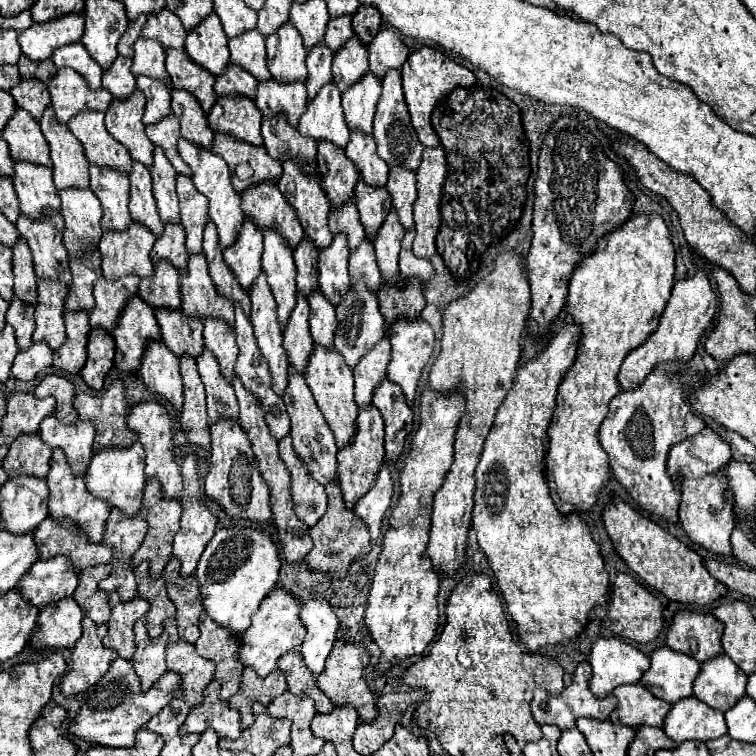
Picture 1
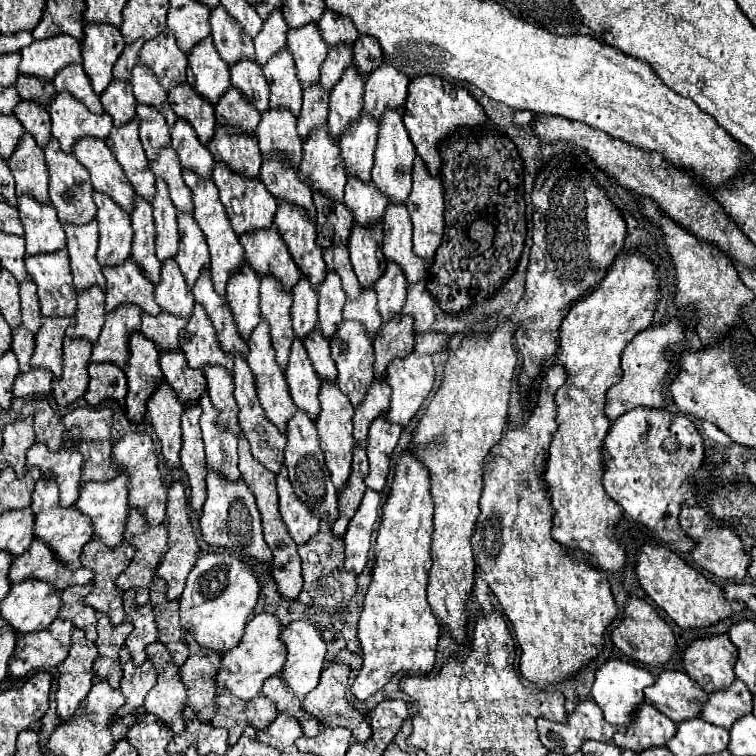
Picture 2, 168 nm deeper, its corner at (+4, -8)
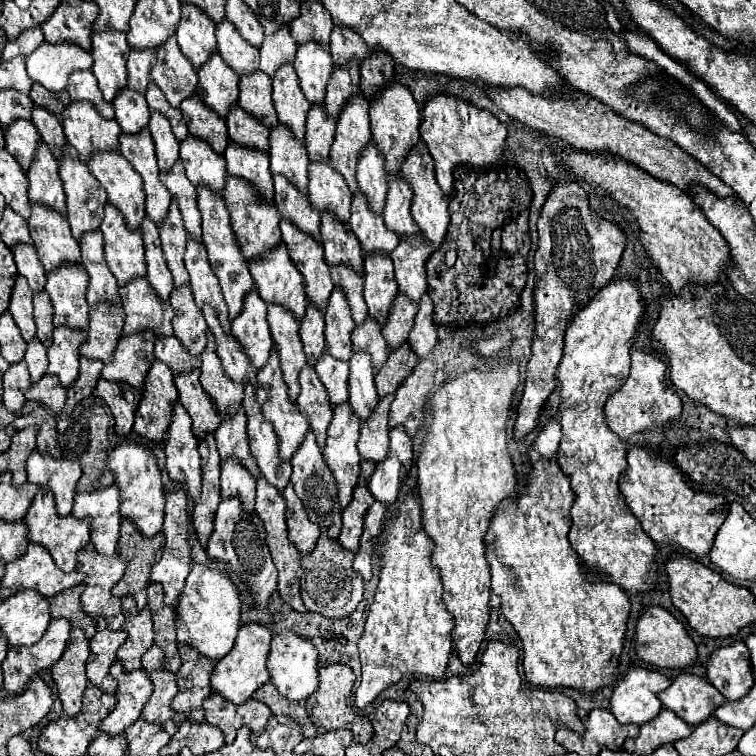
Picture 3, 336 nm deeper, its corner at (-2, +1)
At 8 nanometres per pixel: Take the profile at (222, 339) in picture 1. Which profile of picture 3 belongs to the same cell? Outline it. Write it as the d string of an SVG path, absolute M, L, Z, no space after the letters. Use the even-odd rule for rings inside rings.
M242 407L232 417L222 419L220 427L214 433L214 439L218 443L220 459L228 459L228 457L240 459L240 463L250 471L250 475L254 475L254 479L258 479L260 471L258 471L258 465L248 449L246 415L244 415Z

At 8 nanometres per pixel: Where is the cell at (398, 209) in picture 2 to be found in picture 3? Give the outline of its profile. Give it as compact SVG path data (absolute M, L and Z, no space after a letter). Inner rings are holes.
M418 237L402 239L400 245L390 253L394 263L396 283L410 301L418 303L418 299L426 293L426 261L434 253L432 245L426 245Z

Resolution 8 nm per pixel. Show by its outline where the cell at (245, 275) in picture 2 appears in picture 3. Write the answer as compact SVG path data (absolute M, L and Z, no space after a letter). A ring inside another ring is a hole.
M256 289L246 295L242 313L232 321L232 335L250 357L256 371L260 371L270 357L274 341L266 321L266 303L260 299Z

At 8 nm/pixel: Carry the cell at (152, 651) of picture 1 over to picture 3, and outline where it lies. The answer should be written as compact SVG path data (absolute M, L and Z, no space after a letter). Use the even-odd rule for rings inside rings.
M118 661L112 663L110 675L114 675L114 679L118 683L118 689L114 693L116 695L116 707L98 725L98 729L102 733L114 737L114 735L124 733L124 729L130 727L130 723L134 723L140 717L142 707L150 699L152 685L150 685L150 677L144 669L126 673Z

